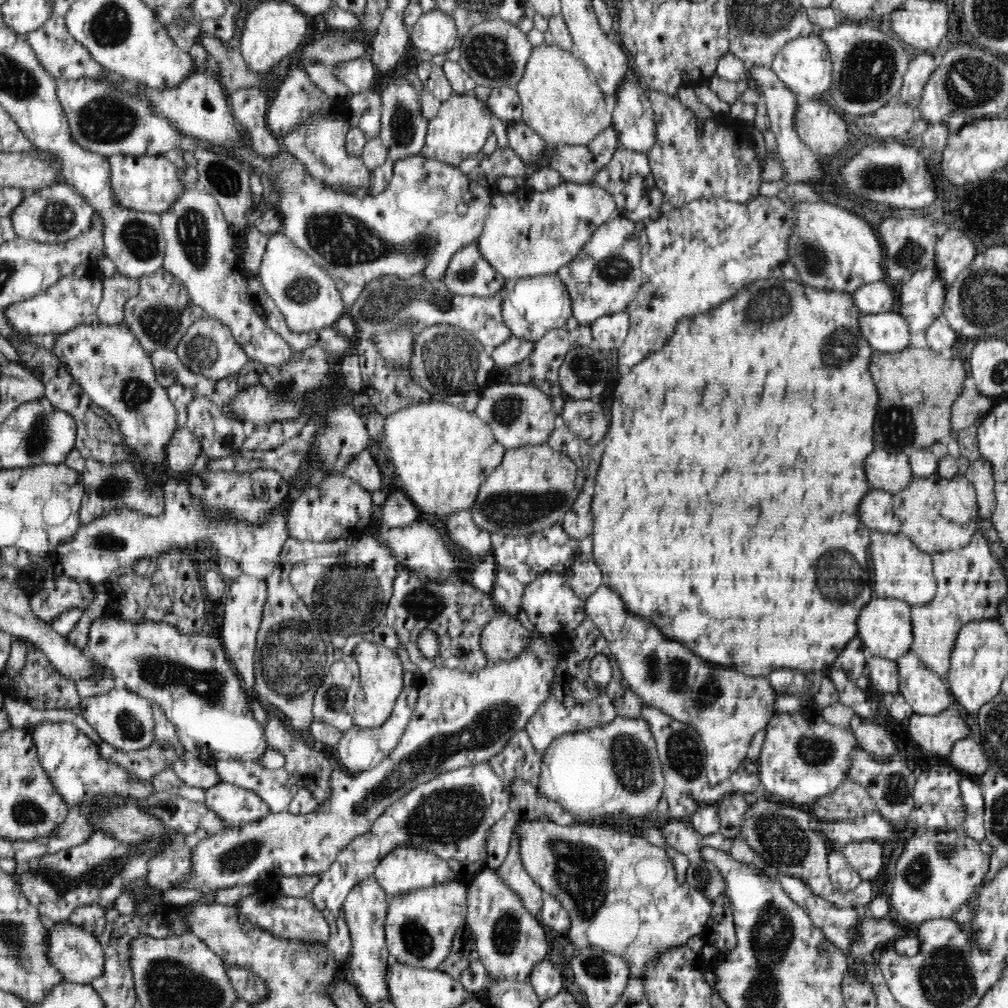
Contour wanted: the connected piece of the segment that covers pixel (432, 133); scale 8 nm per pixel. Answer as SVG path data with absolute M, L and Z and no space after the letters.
M453 93L449 100L442 102L436 116L428 121L427 135L424 146L419 152L424 158L447 163L448 165L459 166L460 162L470 156L475 156L482 150L486 138L492 130L498 132L498 128L507 134L505 125L499 118L496 118L492 111L485 105L485 102L475 98L474 94Z

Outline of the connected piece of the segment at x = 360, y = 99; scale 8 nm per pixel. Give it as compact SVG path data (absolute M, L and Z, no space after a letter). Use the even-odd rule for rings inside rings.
M371 89L356 94L350 100L350 127L360 127L367 140L378 136L381 131L381 96L379 91Z

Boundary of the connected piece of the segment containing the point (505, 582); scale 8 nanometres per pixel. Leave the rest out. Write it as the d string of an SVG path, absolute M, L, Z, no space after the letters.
M502 566L497 568L492 598L498 610L518 619L517 616L522 610L521 598L524 588L525 585L512 576L506 568Z

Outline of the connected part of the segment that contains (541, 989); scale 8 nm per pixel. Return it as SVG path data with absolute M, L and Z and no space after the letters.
M541 960L532 968L528 982L541 1001L554 998L563 991L564 978L561 971L550 960Z

